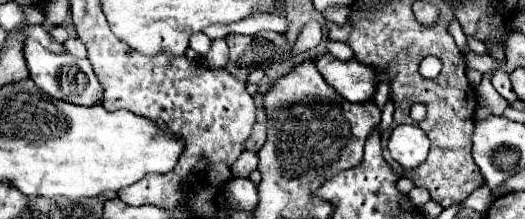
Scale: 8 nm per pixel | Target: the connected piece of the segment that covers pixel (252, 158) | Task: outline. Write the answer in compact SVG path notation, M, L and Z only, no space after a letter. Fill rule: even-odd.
M244 151L238 161L232 165L232 175L234 177L248 177L252 173L252 169L258 167L258 157L252 151Z

